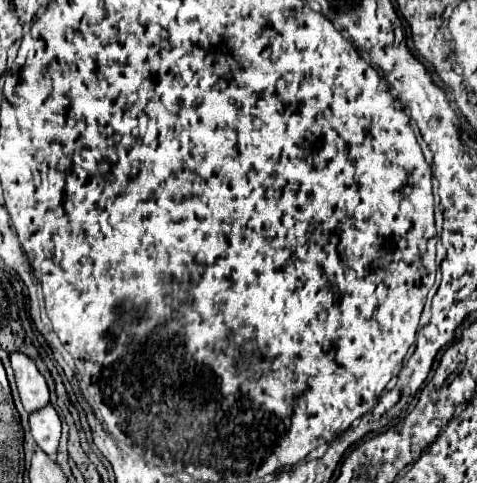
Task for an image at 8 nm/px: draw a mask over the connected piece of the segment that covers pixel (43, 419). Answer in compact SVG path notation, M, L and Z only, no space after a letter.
M45 405L33 413L29 413L29 423L31 423L31 435L35 443L47 453L53 455L59 445L61 437L61 421L53 405Z

